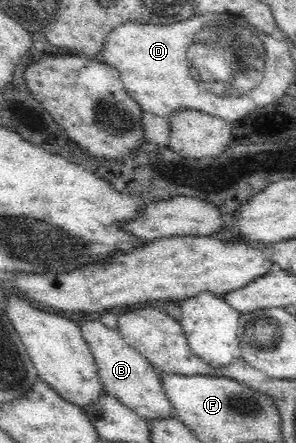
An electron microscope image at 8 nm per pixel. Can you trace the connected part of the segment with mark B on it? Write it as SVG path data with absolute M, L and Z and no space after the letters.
M78 315L75 319L79 323L82 337L84 337L94 361L96 361L98 376L100 376L104 391L108 395L112 394L124 406L148 421L153 418L176 417L175 410L162 389L159 371L150 364L150 361L132 349L121 338L118 330L106 328L96 315Z

